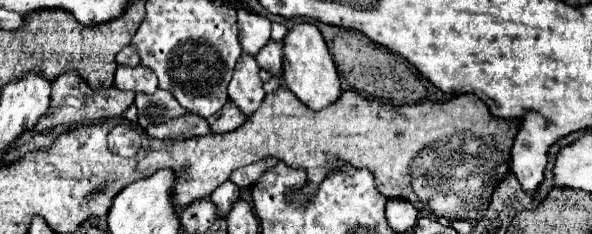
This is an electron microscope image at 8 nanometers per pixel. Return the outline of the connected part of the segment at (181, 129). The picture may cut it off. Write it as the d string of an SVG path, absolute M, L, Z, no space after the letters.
M189 112L183 118L177 118L177 120L159 124L159 126L149 126L145 132L147 132L149 138L157 138L157 140L167 140L167 138L171 138L171 140L187 140L187 138L193 138L193 136L207 134L209 126L207 126L205 118L193 116Z

